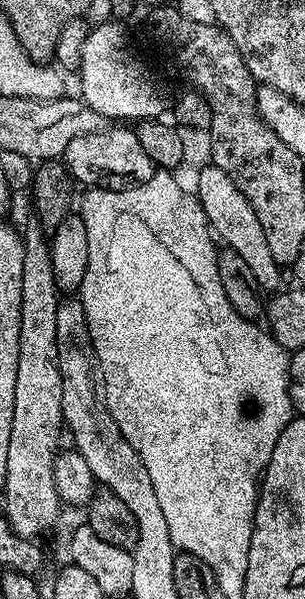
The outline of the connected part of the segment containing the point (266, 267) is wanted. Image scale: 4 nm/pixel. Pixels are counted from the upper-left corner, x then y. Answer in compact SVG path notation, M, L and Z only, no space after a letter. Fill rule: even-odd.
M206 164L197 174L195 193L214 235L224 245L239 252L239 256L243 256L243 260L247 260L262 291L280 291L283 286L281 283L282 267L277 265L275 256L271 256L271 248L267 244L267 232L263 232L263 224L259 224L259 216L255 216L255 208L251 208L247 196L243 196L243 192L239 192L235 180L231 180L231 176L227 176L227 172L223 172L223 168Z

